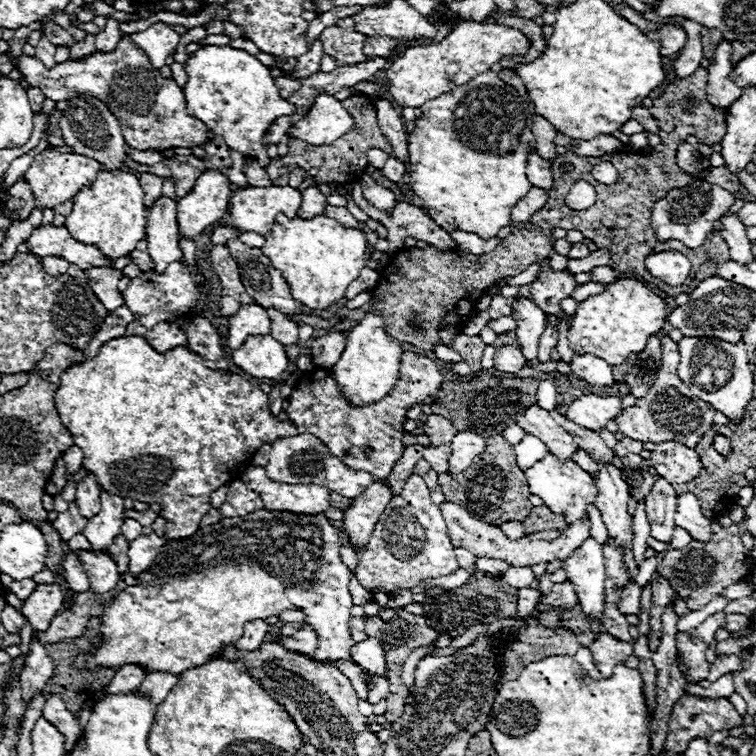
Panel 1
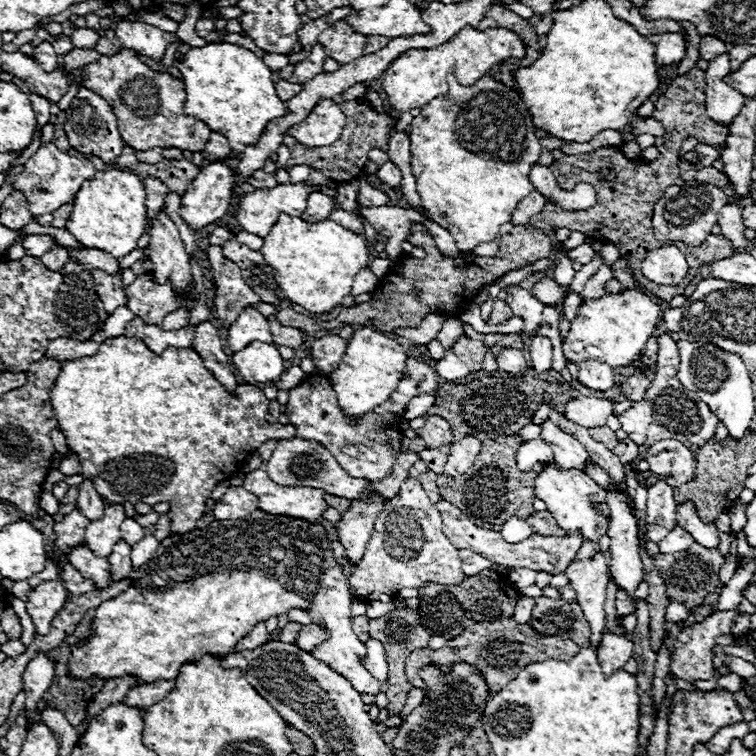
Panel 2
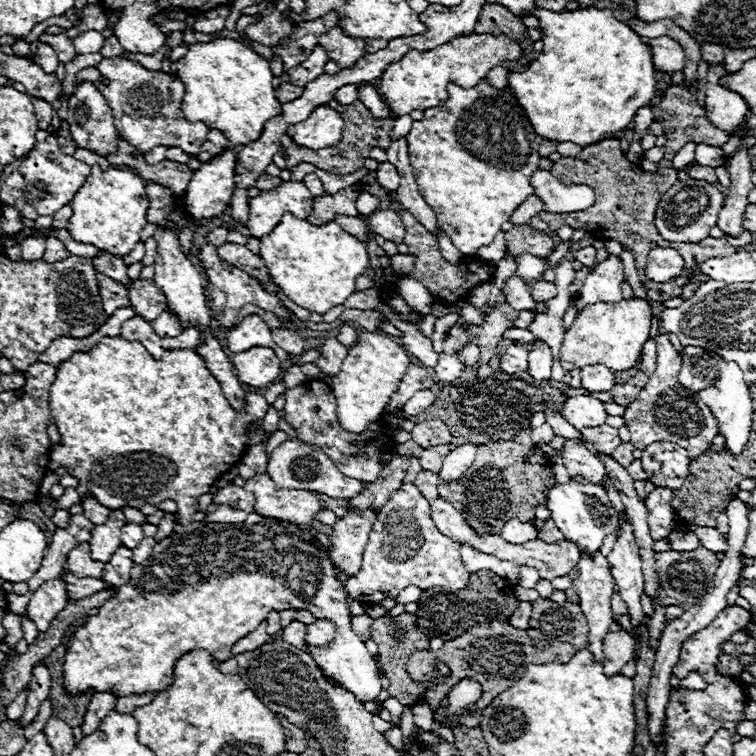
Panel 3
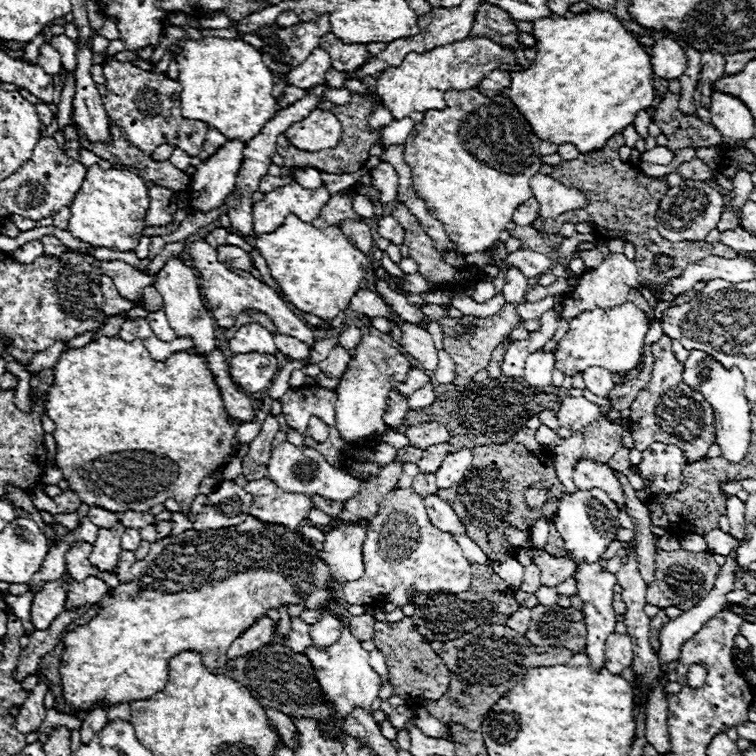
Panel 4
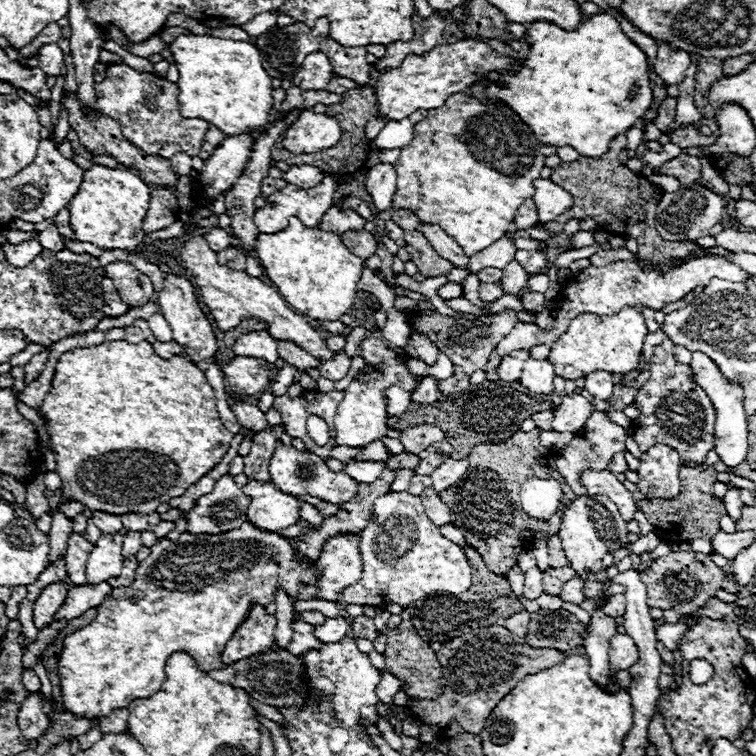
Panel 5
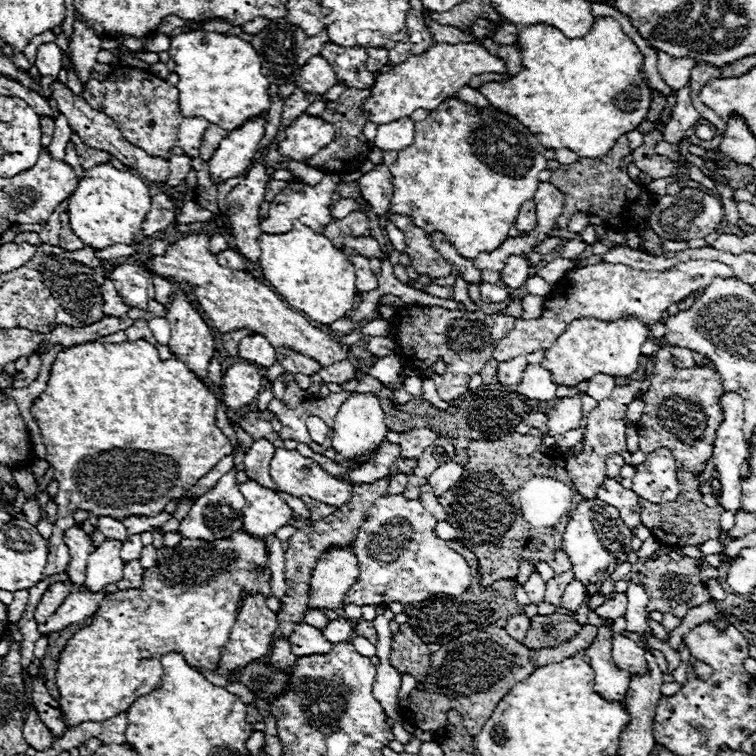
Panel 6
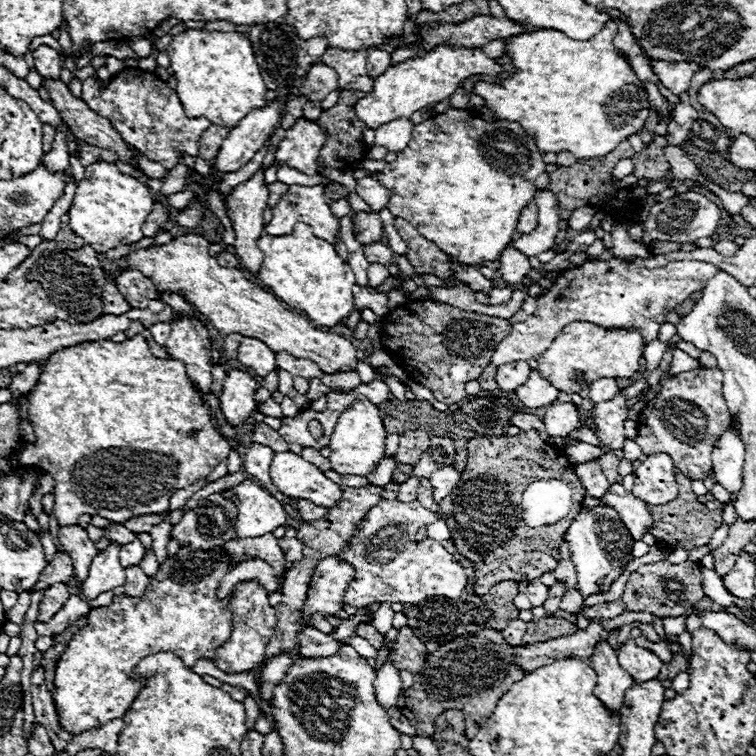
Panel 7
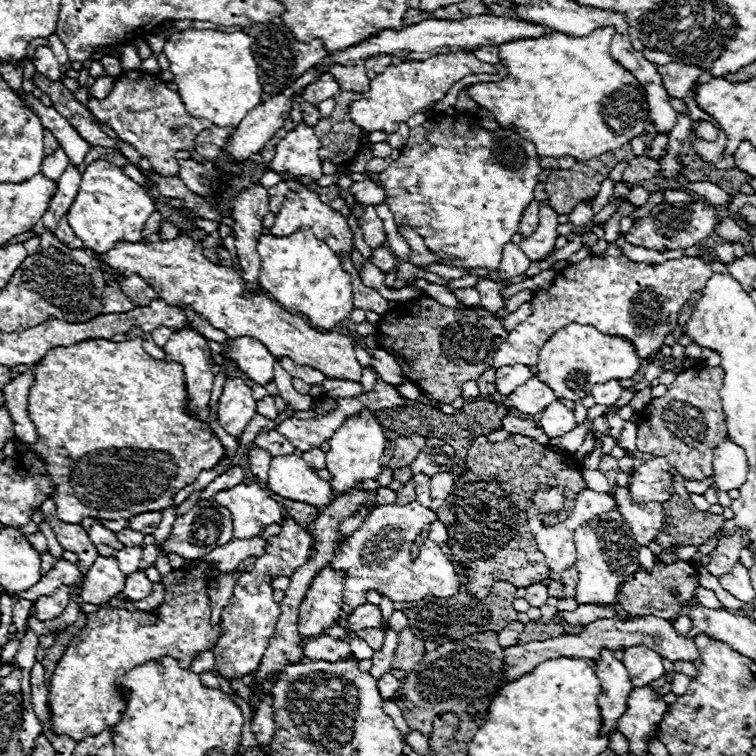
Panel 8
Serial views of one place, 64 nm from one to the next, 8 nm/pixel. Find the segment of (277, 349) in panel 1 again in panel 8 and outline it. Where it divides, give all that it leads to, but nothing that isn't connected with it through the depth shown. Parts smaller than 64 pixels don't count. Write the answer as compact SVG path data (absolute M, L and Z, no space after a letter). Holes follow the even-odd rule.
M240 376L228 378L224 382L224 390L218 404L220 426L232 436L242 434L254 414L256 414L256 400L252 398L250 380L244 380Z

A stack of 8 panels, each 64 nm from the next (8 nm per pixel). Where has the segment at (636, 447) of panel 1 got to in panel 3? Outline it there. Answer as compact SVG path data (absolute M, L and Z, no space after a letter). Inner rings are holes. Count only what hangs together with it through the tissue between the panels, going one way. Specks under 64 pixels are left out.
M622 442L622 444L612 452L612 456L618 460L618 464L622 464L624 468L628 468L628 466L632 464L632 460L634 460L634 456L632 456L634 450L636 450L636 448L634 448L632 442Z

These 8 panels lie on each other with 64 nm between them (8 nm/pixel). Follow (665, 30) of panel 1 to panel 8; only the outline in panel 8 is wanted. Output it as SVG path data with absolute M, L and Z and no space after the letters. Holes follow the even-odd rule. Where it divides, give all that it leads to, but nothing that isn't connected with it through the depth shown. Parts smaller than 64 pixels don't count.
M664 64L658 66L658 74L662 76L662 84L670 96L686 98L692 82L696 82L704 70L690 64Z

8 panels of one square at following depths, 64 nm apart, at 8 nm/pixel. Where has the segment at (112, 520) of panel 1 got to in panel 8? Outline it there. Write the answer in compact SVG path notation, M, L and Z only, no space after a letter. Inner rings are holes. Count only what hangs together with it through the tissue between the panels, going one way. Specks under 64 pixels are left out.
M98 556L98 560L90 566L88 576L82 580L82 600L90 604L100 604L116 596L124 588L126 576L118 568L116 556Z

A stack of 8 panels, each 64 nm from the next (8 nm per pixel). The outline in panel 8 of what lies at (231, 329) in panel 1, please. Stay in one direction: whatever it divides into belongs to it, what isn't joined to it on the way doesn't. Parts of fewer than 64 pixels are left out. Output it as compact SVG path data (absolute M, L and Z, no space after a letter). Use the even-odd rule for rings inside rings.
M242 336L230 342L230 358L240 366L240 370L260 386L274 378L276 358L266 350L266 346L254 338Z

